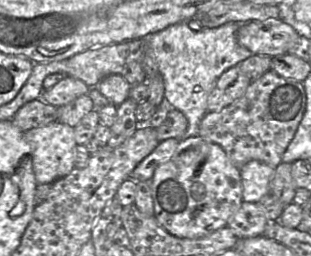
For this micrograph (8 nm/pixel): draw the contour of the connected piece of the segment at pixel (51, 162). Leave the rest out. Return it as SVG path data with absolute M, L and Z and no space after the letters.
M52 122L25 132L31 148L34 175L38 184L52 184L75 168L76 146L74 128Z

